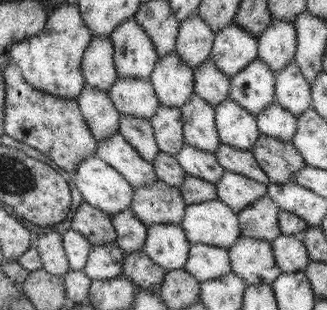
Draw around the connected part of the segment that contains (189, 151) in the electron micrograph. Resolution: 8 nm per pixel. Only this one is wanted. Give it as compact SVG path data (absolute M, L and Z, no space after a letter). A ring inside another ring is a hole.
M186 142L175 157L186 174L198 177L207 183L216 184L224 172L215 153L200 150Z

